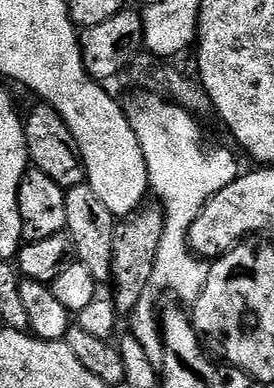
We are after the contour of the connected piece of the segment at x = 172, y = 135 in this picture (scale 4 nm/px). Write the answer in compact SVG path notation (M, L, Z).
M147 91L132 95L131 100L126 100L125 110L137 133L137 141L141 141L141 151L145 153L150 190L163 209L163 232L161 245L157 245L157 261L153 265L151 285L141 295L137 309L129 316L129 323L131 335L135 338L140 353L147 358L149 366L159 369L165 361L165 353L157 311L155 315L155 291L168 291L181 302L187 303L183 305L193 305L199 300L205 289L205 281L209 281L211 263L199 258L191 250L187 238L193 221L197 221L207 202L221 193L225 185L233 185L233 181L241 174L241 166L233 152L210 147L203 140L203 131L198 123L200 120L185 108Z

